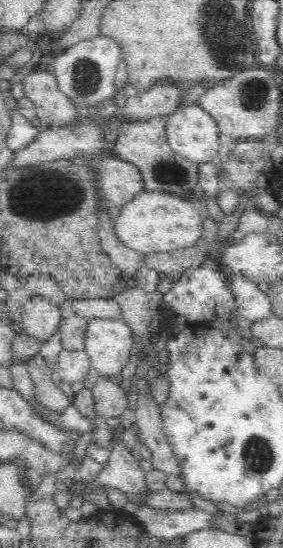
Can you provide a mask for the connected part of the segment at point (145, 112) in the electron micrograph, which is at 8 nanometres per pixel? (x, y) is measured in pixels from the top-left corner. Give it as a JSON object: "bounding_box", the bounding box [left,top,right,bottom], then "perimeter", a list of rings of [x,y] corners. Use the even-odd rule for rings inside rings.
{"bounding_box":[112,83,180,124],"perimeter":[[[153,83],[146,93],[125,98],[112,116],[119,124],[130,120],[145,122],[156,116],[167,117],[180,107],[178,97],[180,93],[172,83]]]}

